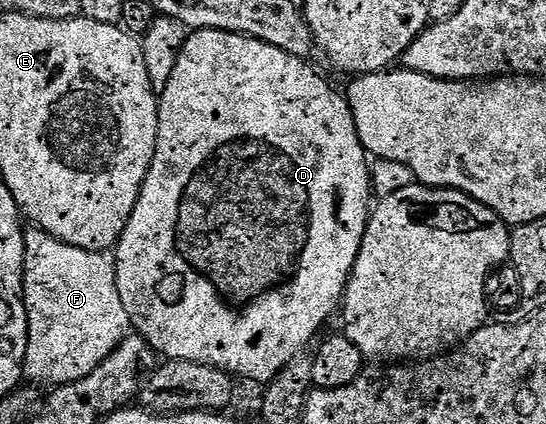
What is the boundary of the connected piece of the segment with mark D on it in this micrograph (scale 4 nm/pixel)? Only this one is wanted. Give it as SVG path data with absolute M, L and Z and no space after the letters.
M193 30L188 40L183 44L179 52L179 60L175 64L175 72L171 72L171 80L167 80L164 90L159 94L159 132L157 133L157 147L155 156L151 160L151 168L145 177L145 183L141 189L139 200L127 220L127 228L121 233L121 239L117 241L115 247L115 261L117 263L117 287L119 296L123 300L123 308L127 308L129 325L142 338L147 339L149 345L157 351L158 355L164 356L169 360L178 362L202 362L205 366L214 366L225 371L230 376L236 376L238 379L250 378L253 382L268 384L272 382L273 377L282 370L284 366L289 365L298 357L297 354L317 333L321 330L321 325L333 314L333 309L338 309L339 303L345 296L345 285L349 283L351 272L355 268L355 260L359 256L359 248L363 244L365 229L369 223L371 213L371 189L370 189L370 159L367 157L367 151L364 144L359 140L353 113L349 107L346 95L344 93L336 94L315 71L309 67L310 63L304 58L296 58L271 44L267 44L258 38L248 38L246 34L232 34L226 30Z

